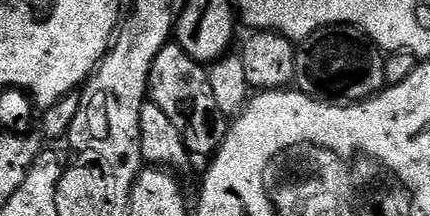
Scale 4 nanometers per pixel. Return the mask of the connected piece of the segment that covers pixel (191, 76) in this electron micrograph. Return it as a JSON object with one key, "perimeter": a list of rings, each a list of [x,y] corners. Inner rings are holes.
{"perimeter":[[[168,43],[154,58],[148,79],[148,100],[158,106],[158,110],[163,110],[173,126],[178,126],[178,134],[182,134],[182,142],[193,157],[216,155],[222,139],[222,117],[210,90],[208,68],[190,58],[180,44]]]}

